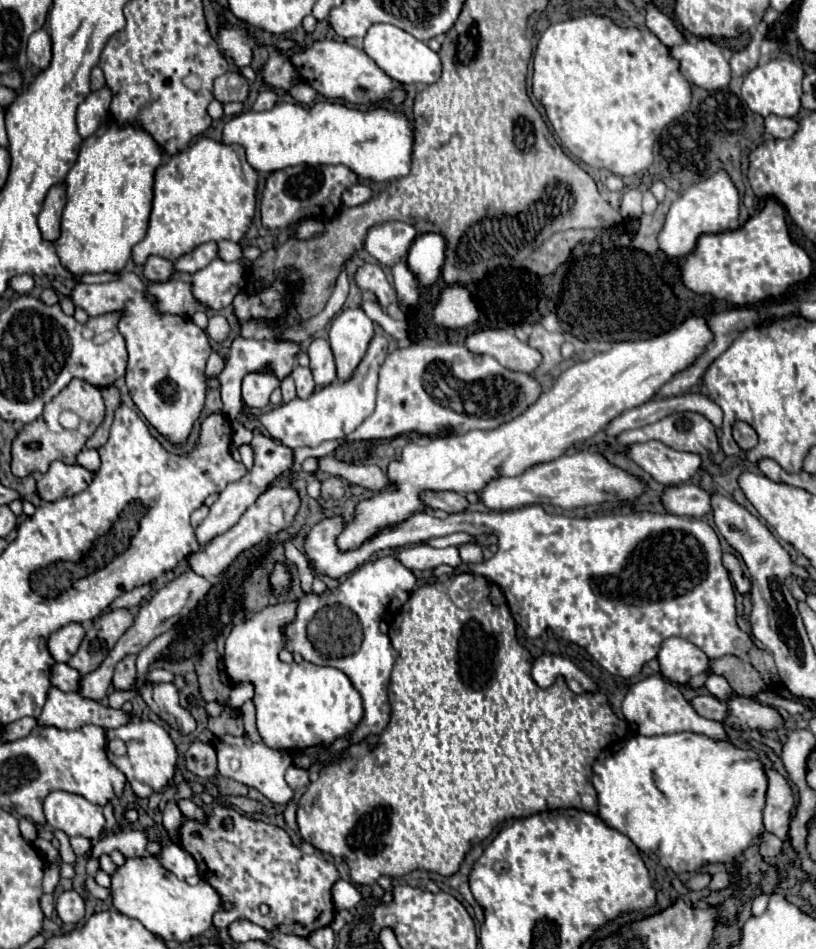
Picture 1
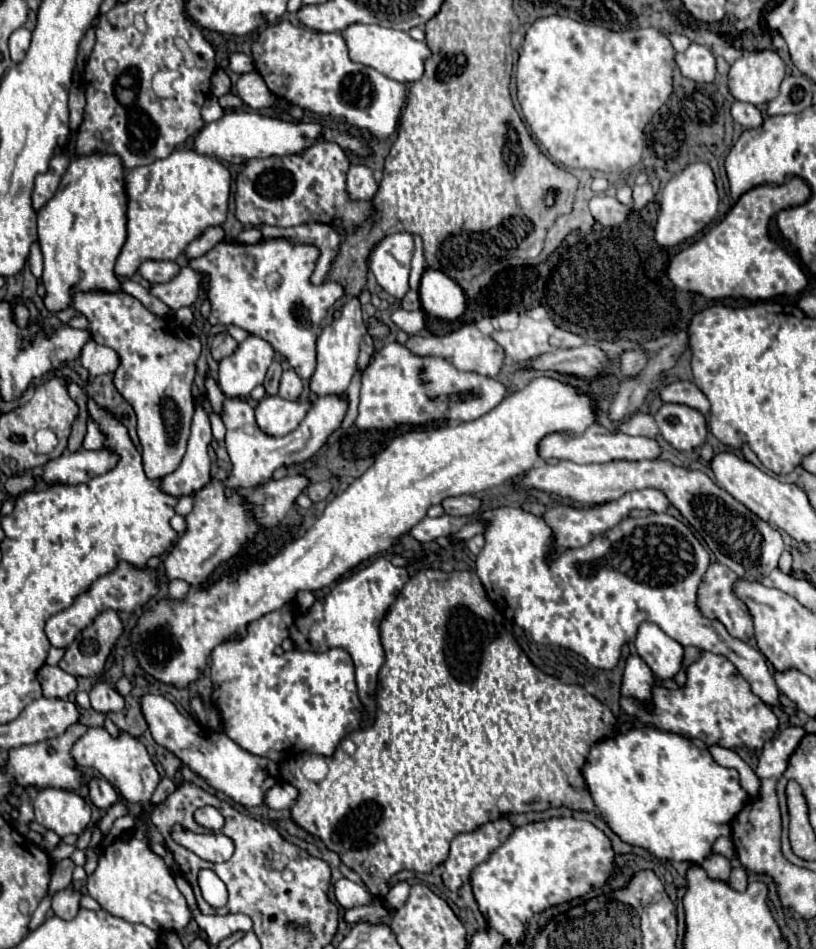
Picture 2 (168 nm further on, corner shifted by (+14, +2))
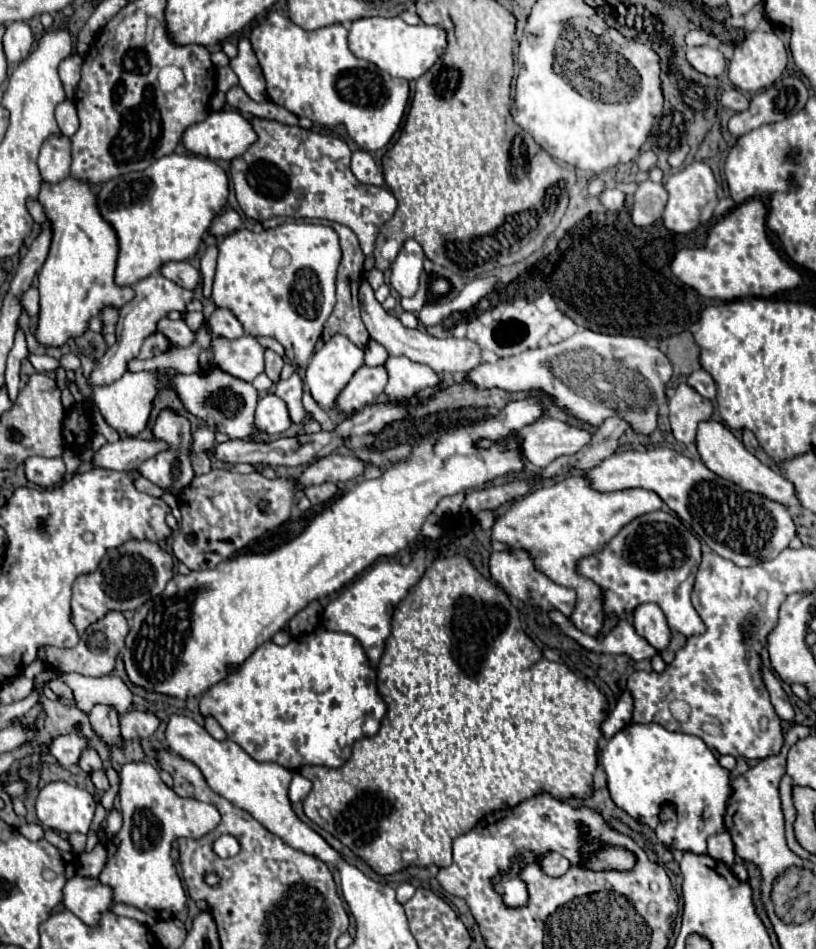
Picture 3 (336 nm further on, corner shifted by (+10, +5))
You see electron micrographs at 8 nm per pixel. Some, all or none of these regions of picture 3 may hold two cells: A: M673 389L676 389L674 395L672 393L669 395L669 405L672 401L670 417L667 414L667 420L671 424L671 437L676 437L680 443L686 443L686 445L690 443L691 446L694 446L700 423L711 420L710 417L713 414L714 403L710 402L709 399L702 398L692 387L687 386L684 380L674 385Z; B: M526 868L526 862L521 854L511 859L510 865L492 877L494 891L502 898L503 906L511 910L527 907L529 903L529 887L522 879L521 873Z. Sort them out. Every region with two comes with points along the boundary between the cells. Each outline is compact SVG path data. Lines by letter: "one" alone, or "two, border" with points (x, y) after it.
A: one
B: one

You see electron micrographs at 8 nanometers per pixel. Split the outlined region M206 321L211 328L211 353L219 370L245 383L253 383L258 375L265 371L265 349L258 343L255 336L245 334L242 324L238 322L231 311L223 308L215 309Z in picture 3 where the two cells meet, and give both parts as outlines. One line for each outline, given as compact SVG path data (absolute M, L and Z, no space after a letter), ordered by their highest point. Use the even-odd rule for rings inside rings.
M223 308L215 310L206 321L207 326L212 330L212 337L235 341L235 339L241 339L245 335L242 324L238 322L235 315L231 314L231 311L223 310Z
M250 334L235 341L212 337L211 353L219 370L245 383L265 371L265 349Z

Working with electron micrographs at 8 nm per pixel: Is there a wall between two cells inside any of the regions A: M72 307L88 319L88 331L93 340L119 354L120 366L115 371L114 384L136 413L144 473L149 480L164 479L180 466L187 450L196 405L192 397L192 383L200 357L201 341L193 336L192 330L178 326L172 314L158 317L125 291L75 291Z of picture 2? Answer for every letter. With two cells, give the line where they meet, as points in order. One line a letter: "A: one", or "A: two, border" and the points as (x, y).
A: one

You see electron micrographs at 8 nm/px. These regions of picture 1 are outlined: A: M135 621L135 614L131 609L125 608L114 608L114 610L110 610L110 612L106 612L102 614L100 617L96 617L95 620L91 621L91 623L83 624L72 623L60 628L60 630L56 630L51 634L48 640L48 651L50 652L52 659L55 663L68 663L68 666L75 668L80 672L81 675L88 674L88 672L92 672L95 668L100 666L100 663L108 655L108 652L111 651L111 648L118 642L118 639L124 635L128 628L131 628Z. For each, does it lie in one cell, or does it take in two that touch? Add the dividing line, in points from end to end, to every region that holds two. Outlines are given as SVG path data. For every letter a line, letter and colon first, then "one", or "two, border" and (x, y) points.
A: two, border (85, 626), (84, 635), (77, 650), (67, 660), (68, 662)

